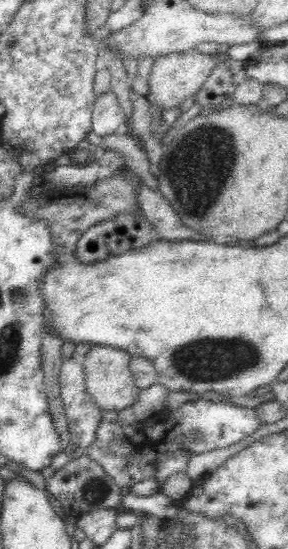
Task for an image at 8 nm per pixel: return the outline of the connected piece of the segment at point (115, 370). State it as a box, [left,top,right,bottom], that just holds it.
[81,345,140,409]

